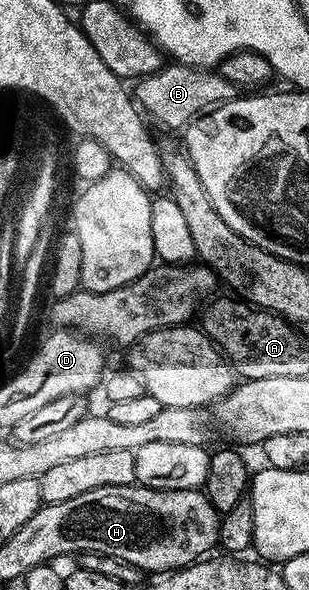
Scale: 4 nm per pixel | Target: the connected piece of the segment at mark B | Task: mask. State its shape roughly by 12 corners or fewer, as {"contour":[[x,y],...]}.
{"contour":[[163,64],[132,96],[160,128],[185,130],[237,85],[213,68]]}

